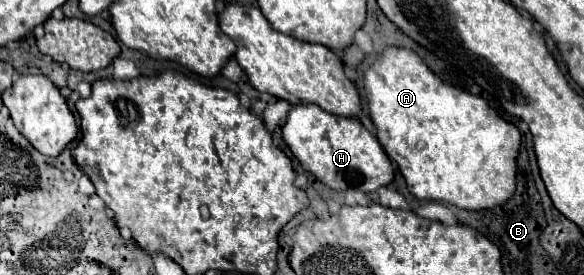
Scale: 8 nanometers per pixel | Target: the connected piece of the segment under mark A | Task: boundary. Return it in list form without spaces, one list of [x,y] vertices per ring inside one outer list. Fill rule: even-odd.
[[[395,46],[385,48],[367,70],[365,92],[371,120],[377,126],[377,140],[387,156],[397,162],[409,192],[419,200],[447,202],[463,210],[485,210],[495,208],[513,196],[521,134],[517,126],[505,122],[481,96],[445,84],[413,50]]]

